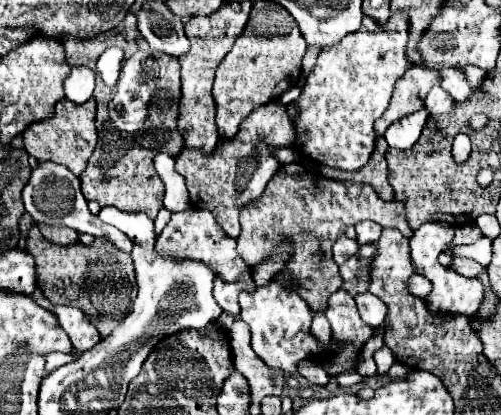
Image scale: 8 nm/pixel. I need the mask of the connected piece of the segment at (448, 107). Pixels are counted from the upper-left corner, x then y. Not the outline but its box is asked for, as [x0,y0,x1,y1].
[425,88,455,114]

